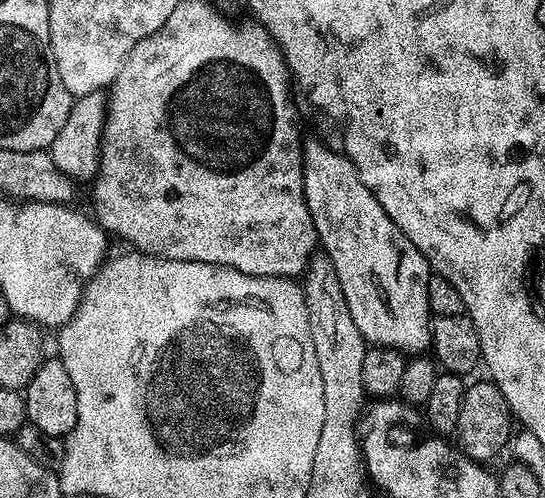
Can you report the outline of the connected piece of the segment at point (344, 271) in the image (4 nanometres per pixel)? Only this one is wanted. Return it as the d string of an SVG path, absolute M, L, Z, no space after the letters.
M321 145L308 146L303 153L305 198L320 248L335 263L351 319L370 346L386 345L406 355L424 354L433 339L427 303L429 260L391 223L344 152Z

